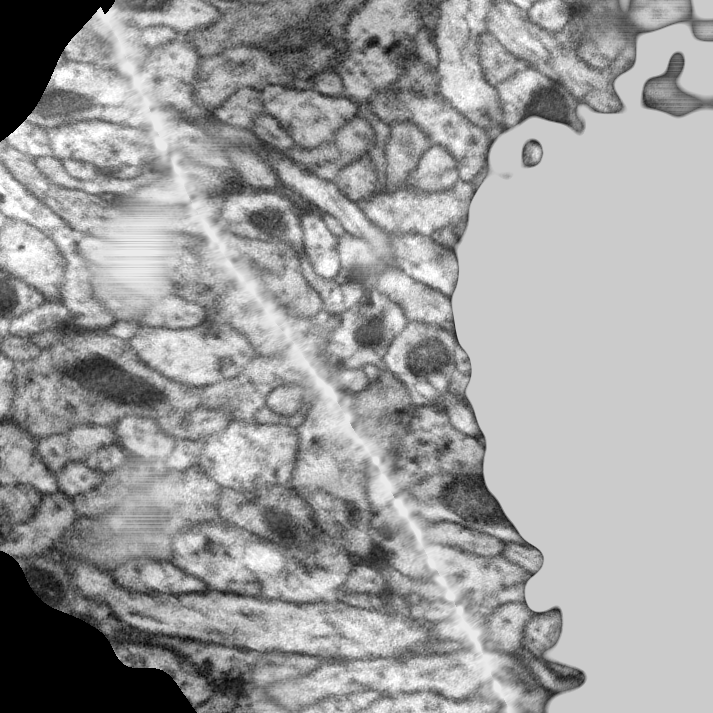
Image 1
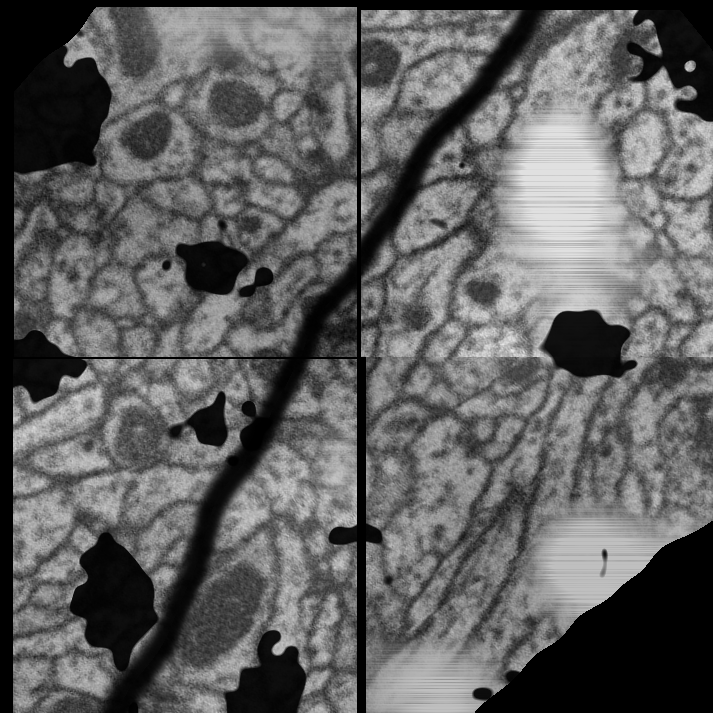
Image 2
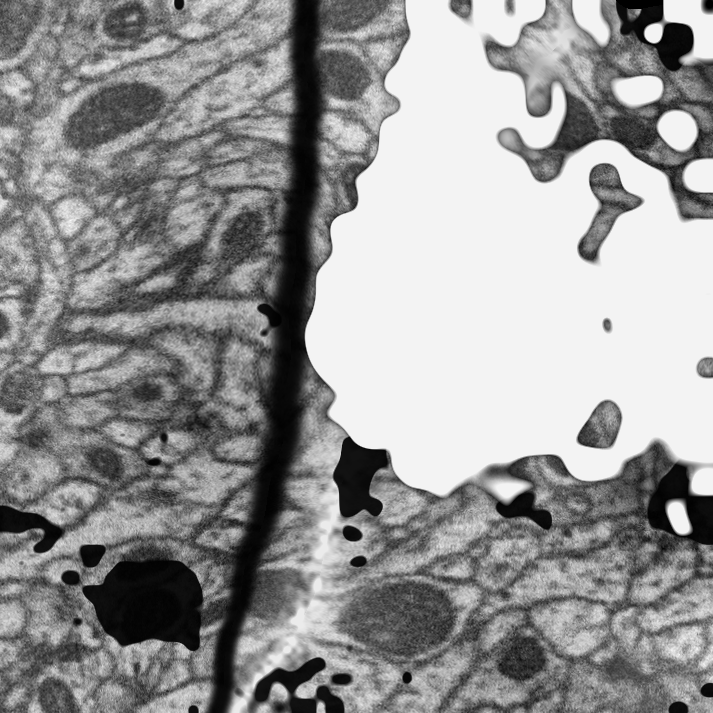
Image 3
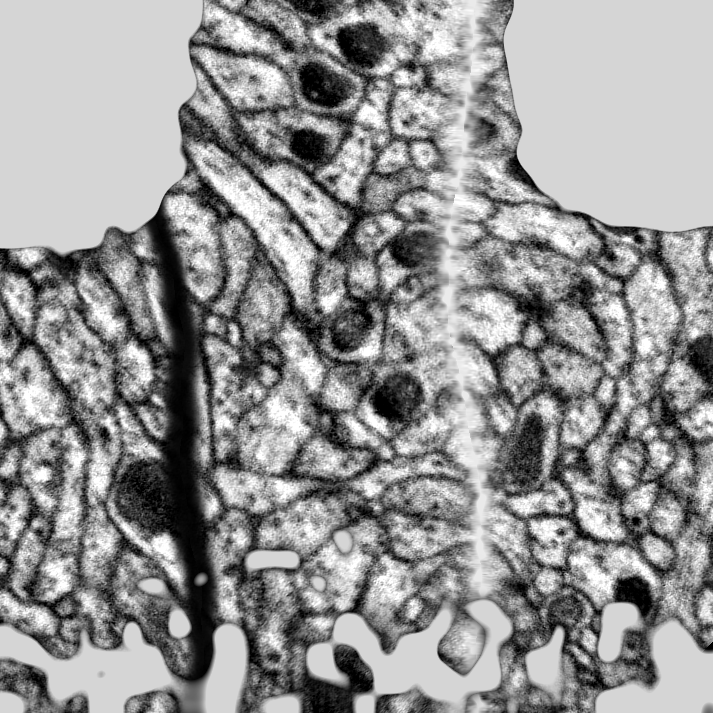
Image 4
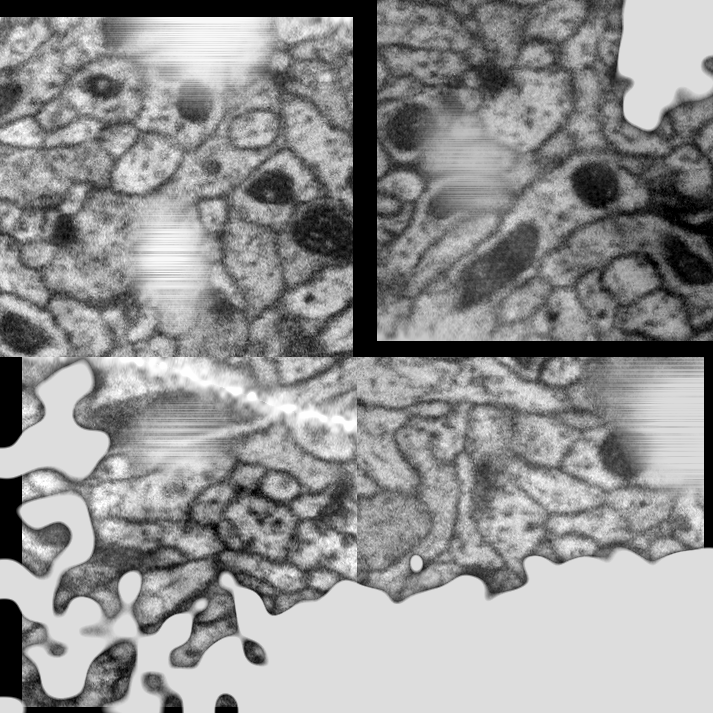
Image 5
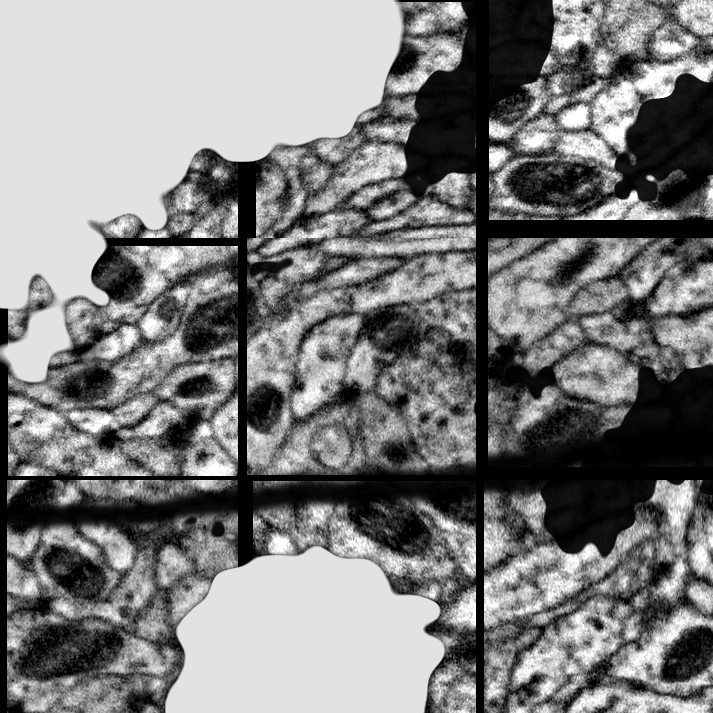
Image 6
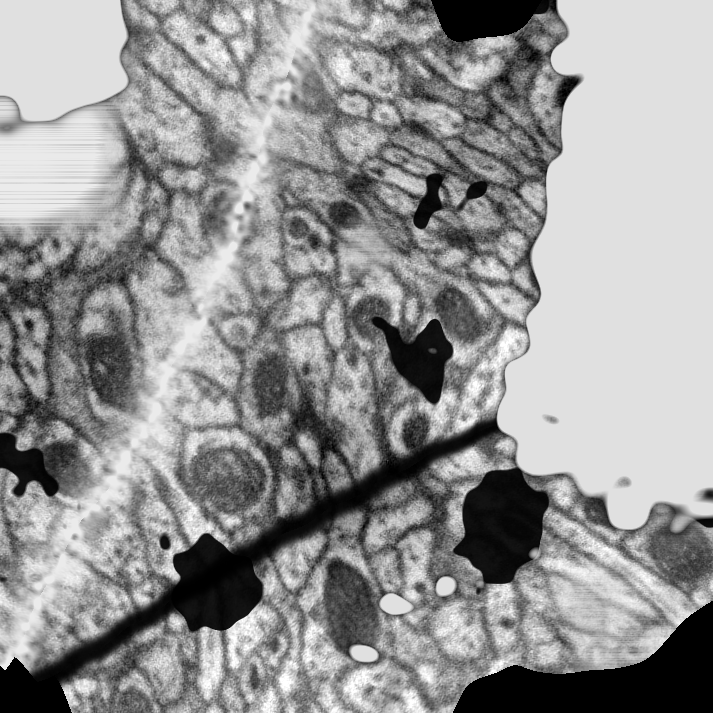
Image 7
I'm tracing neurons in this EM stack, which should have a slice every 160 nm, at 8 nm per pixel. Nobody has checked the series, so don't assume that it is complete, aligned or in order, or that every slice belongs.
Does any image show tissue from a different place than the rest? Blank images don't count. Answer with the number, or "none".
none

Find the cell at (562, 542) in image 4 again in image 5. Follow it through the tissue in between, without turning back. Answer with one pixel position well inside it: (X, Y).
(23, 41)

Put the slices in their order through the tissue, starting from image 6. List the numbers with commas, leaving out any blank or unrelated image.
6, 5, 1, 2, 4, 3, 7

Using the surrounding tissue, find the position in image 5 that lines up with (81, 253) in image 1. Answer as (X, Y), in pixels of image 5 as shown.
(20, 139)

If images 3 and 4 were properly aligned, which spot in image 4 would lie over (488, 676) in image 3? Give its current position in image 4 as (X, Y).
(50, 479)

